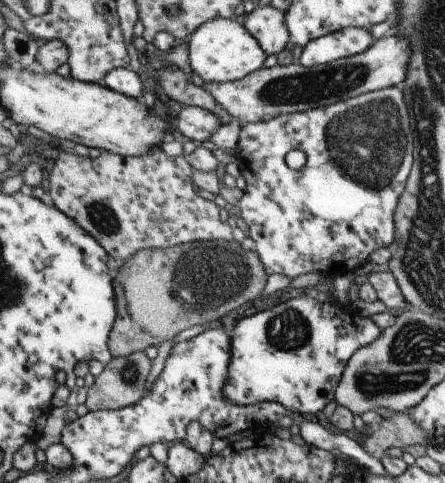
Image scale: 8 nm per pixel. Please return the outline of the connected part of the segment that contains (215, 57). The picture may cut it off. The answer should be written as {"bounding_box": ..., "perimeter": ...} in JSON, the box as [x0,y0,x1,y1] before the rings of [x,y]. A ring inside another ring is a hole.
{"bounding_box":[186,17,266,83],"perimeter":[[[218,17],[200,25],[186,40],[193,73],[204,82],[225,83],[237,81],[263,67],[266,53],[258,41],[248,32],[239,17]]]}

